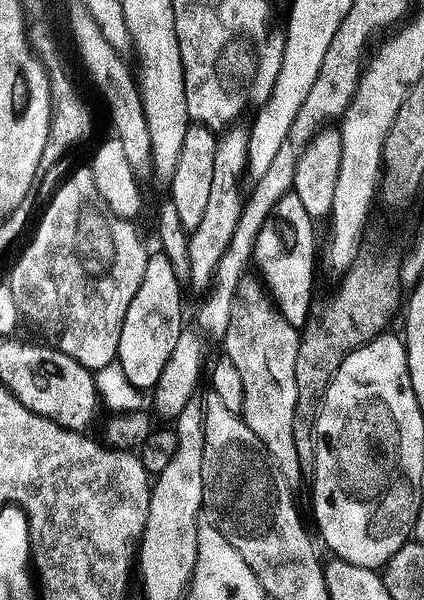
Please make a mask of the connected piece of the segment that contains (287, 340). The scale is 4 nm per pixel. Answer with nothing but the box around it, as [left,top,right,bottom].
[224,276,304,483]

